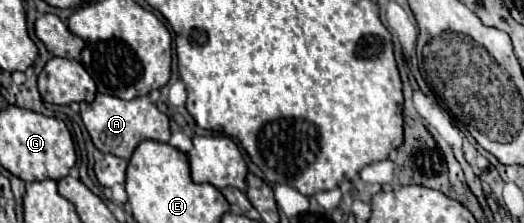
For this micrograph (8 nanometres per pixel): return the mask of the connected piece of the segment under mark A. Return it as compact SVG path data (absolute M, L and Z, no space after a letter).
M96 94L94 102L80 104L80 116L84 120L86 130L92 136L92 142L98 150L120 156L128 160L134 148L142 140L168 142L170 140L170 120L164 112L156 108L156 104L148 96L140 96L134 100L120 100L110 94Z

